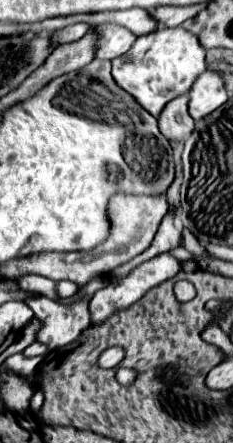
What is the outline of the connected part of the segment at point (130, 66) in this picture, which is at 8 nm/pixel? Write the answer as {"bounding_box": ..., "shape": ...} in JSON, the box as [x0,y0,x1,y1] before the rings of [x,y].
{"bounding_box":[112,27,206,117],"shape":[[[160,27],[156,33],[138,37],[126,55],[112,61],[112,75],[116,83],[124,91],[130,91],[130,95],[154,117],[160,115],[168,101],[188,93],[194,79],[206,69],[206,49],[200,45],[198,37],[184,27]]]}

